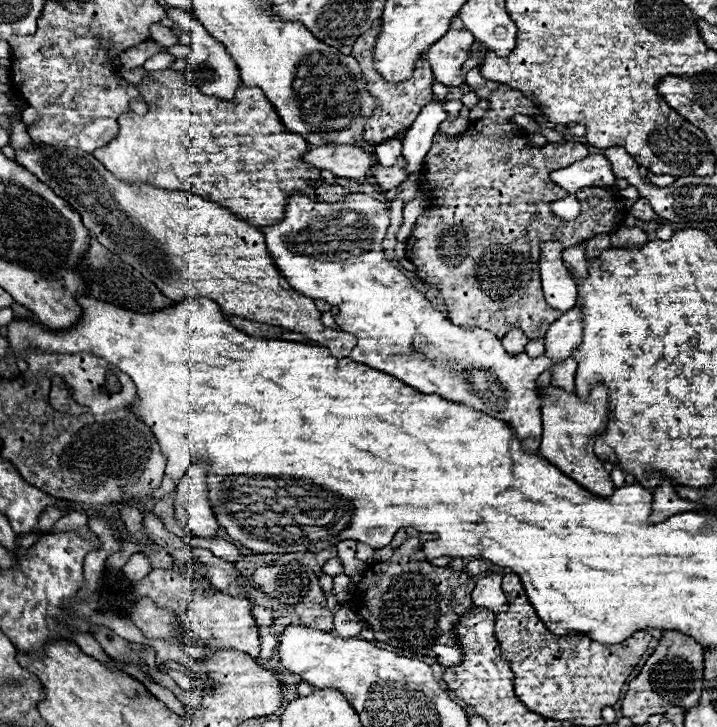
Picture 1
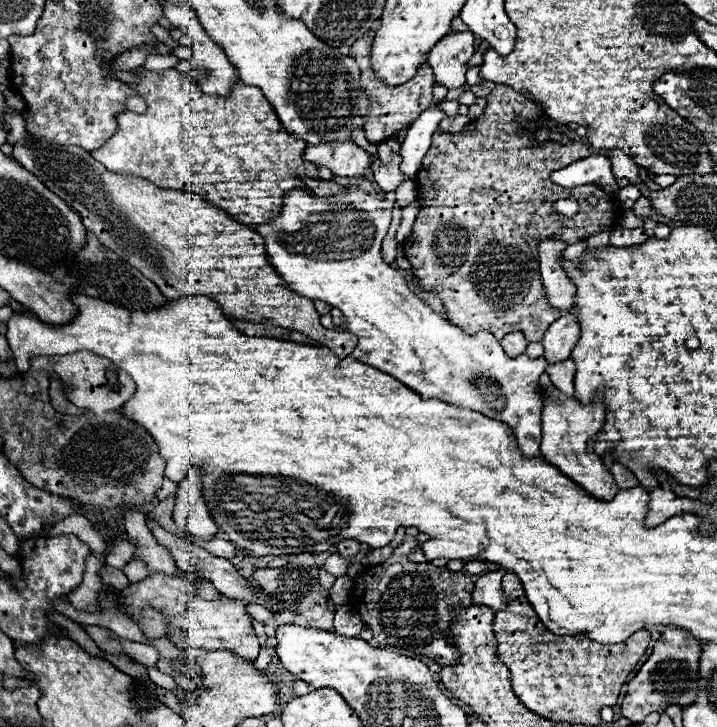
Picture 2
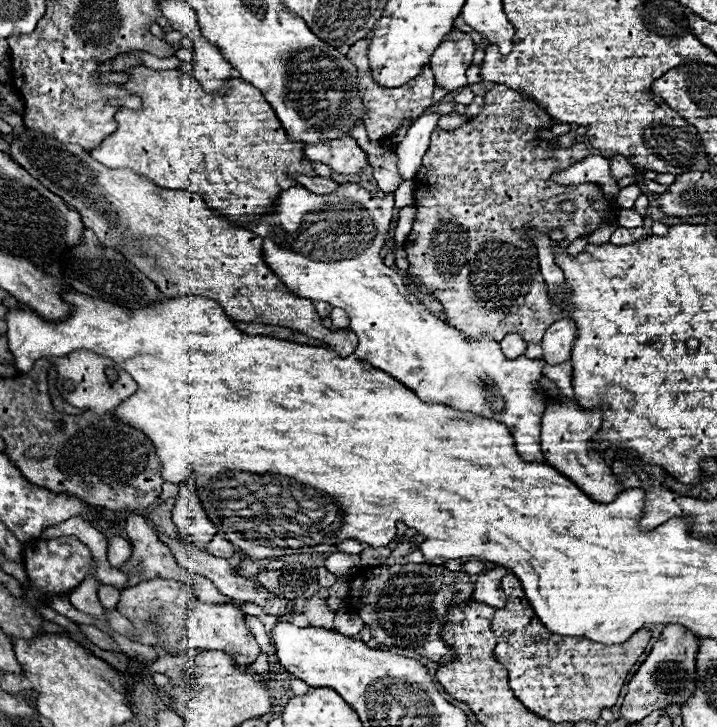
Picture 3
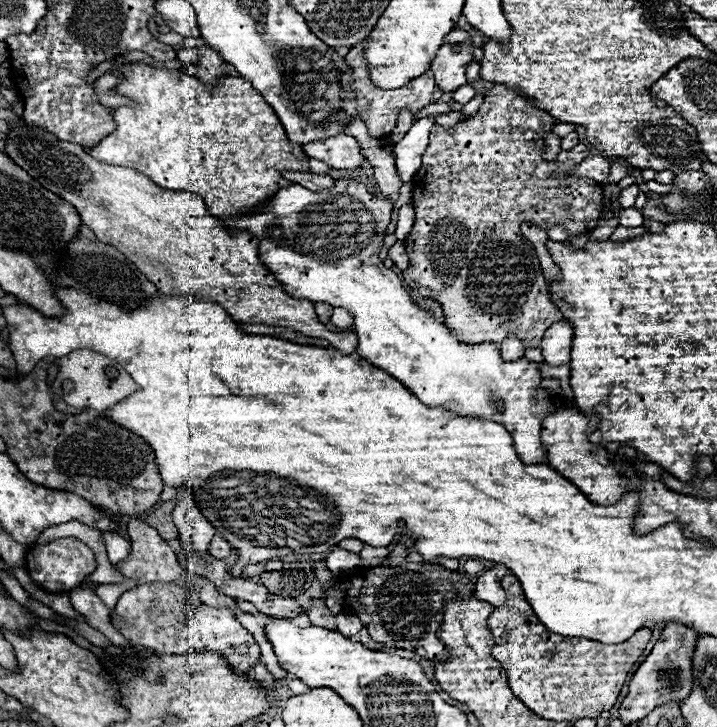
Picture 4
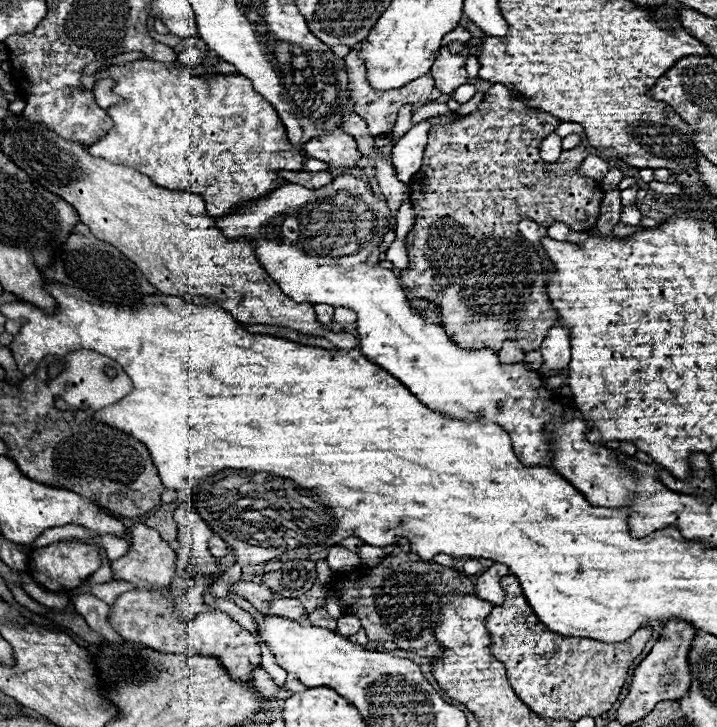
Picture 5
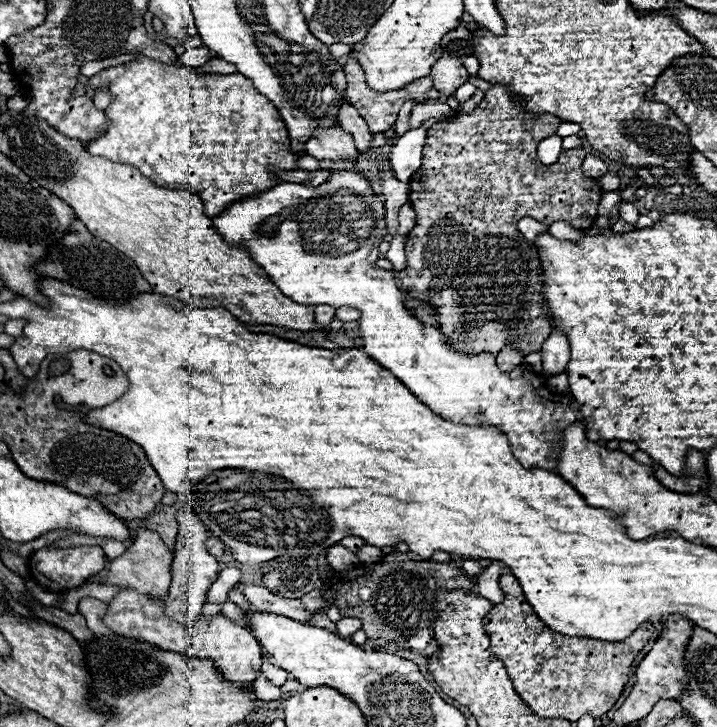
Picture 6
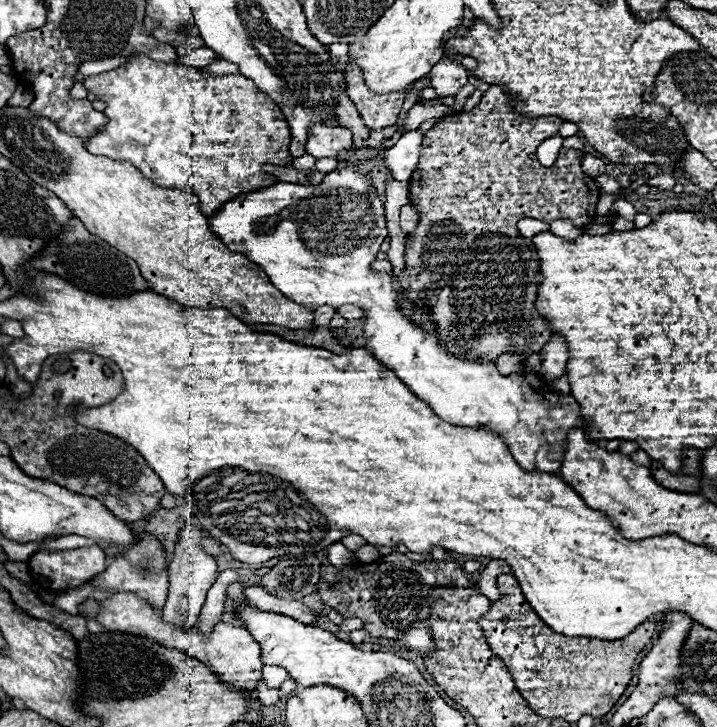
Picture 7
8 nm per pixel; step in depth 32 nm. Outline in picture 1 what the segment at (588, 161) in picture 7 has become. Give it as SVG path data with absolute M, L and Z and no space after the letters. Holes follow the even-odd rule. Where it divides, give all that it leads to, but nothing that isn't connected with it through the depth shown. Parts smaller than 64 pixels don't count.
M590 154L562 170L554 172L554 182L574 194L578 188L584 186L612 186L616 176L612 174L610 162L602 154Z

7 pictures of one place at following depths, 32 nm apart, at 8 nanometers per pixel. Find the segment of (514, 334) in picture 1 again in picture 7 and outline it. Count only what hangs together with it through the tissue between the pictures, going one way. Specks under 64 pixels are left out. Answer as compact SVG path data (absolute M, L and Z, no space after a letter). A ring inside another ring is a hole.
M506 352L502 354L498 360L496 360L496 366L500 370L502 376L510 376L514 372L522 372L524 366L522 366L522 358L518 354L512 354L512 352Z

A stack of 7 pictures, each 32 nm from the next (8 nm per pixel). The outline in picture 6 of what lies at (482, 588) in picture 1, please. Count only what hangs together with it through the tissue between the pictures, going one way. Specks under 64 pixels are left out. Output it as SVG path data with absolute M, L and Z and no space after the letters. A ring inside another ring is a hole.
M494 560L494 562L478 576L478 582L476 582L478 594L484 596L484 598L488 598L488 600L494 602L494 604L496 604L498 600L502 600L502 590L498 588L498 578L500 578L502 574L506 574L506 572L510 572L510 568L508 568L506 564L502 564L502 562Z

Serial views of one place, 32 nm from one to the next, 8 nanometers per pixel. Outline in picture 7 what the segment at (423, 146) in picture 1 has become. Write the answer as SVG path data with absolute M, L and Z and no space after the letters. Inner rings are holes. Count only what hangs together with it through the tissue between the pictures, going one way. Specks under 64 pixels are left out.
M412 130L412 132L402 134L402 138L392 148L384 150L382 162L394 180L400 180L400 182L410 180L418 164L418 152L422 146L422 138L424 136L420 134L420 130Z

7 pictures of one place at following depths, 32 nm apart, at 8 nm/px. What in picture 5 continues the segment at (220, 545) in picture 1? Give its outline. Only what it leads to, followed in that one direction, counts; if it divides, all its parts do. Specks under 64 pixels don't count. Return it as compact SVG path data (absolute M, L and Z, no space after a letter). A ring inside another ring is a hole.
M212 536L210 542L208 542L208 548L212 552L212 556L220 558L220 556L226 556L228 554L228 544L220 538L220 536Z

